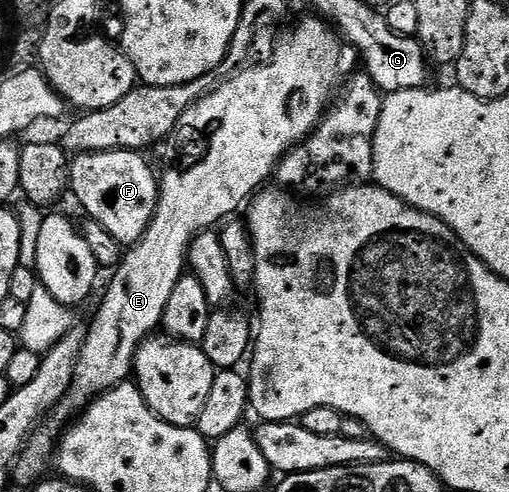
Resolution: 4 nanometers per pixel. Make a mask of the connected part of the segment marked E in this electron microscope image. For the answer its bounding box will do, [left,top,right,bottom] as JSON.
[53,19,344,425]

